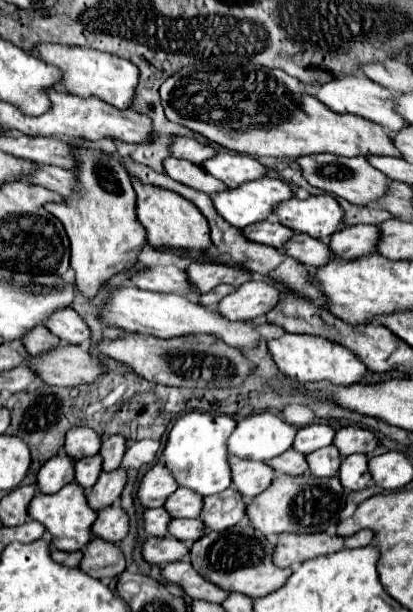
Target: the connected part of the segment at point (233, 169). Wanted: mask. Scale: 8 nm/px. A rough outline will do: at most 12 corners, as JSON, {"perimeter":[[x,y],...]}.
{"perimeter":[[219,153],[203,169],[235,189],[267,175],[255,157]]}

